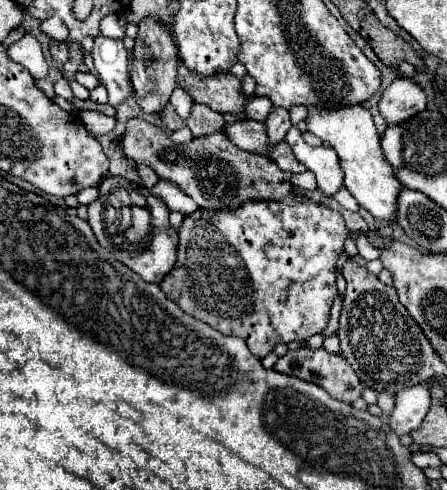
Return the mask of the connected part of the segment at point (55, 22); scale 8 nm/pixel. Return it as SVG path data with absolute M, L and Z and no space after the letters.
M57 16L45 19L40 28L42 28L44 34L48 34L50 38L54 38L58 42L64 42L68 38L68 29L64 22Z

